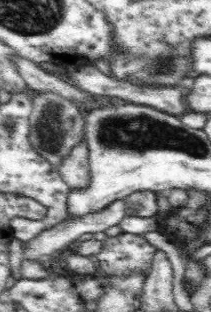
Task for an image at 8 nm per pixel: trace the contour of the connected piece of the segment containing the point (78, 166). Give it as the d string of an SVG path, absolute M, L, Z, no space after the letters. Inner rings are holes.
M82 141L66 153L58 164L58 169L62 179L70 186L70 189L74 189L84 187L88 183L88 166L88 144Z

